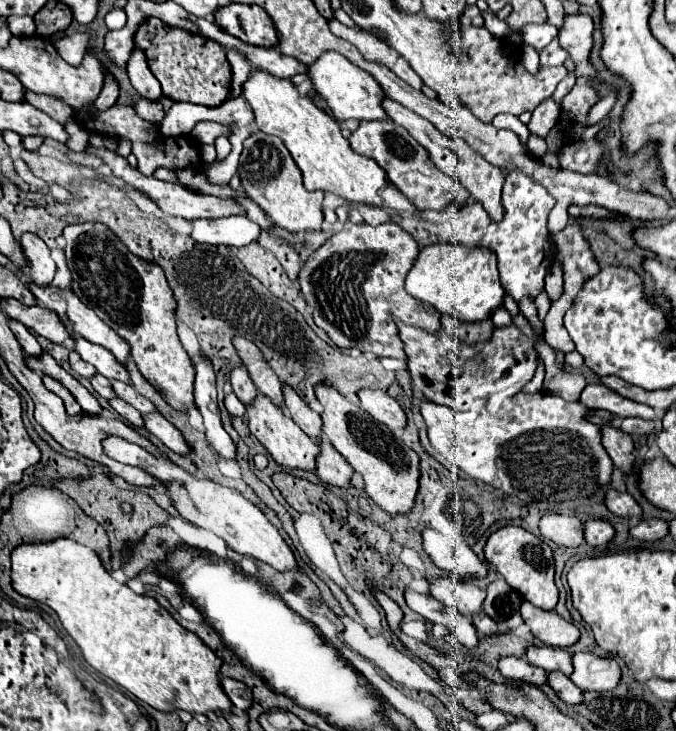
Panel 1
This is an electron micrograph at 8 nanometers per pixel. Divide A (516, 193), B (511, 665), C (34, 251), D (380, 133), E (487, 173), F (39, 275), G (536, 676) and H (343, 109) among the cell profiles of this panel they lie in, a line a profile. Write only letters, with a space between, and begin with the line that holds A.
A
B G
C F
D
E
H

